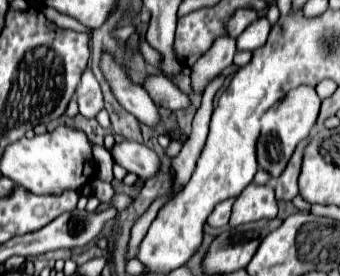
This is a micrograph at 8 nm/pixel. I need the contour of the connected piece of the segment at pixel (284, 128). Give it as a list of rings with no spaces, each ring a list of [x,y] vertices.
[[[298,86],[296,90],[290,90],[284,100],[280,100],[276,106],[272,106],[264,116],[262,116],[262,132],[256,144],[256,154],[258,154],[258,166],[266,170],[274,180],[284,172],[284,166],[292,158],[296,146],[300,140],[304,140],[320,110],[320,98],[312,86]]]

